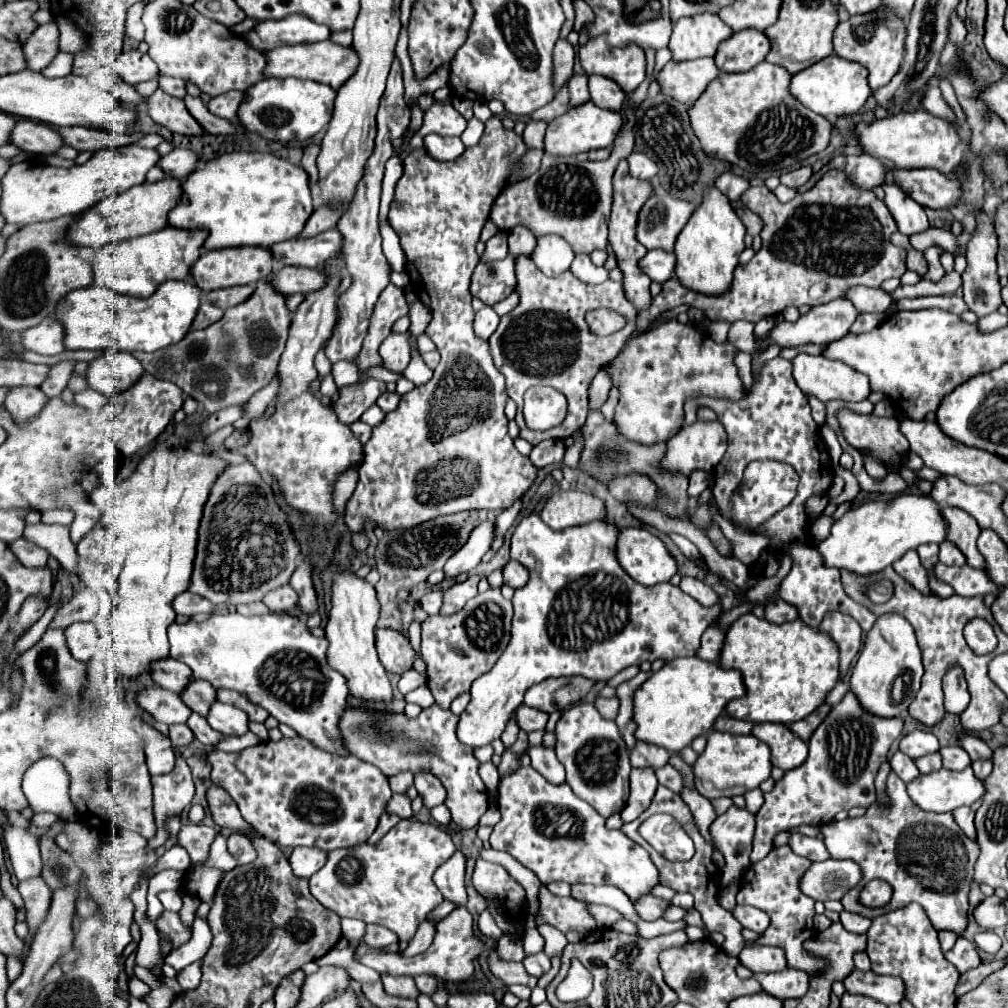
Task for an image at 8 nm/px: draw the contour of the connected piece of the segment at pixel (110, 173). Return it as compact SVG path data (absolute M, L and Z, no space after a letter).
M127 145L119 149L97 151L87 163L73 165L69 169L35 161L11 165L7 175L1 179L1 215L7 223L15 223L21 227L59 219L65 215L79 215L105 197L113 197L135 185L141 185L145 181L145 173L157 163L157 159L159 153L155 149Z

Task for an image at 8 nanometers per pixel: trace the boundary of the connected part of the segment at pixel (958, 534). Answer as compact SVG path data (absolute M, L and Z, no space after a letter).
M943 507L941 513L949 521L947 539L953 541L963 551L963 555L967 557L967 565L983 569L985 561L983 561L983 557L981 557L981 553L977 551L977 545L975 545L979 533L981 533L977 521L967 511L955 509L955 507Z

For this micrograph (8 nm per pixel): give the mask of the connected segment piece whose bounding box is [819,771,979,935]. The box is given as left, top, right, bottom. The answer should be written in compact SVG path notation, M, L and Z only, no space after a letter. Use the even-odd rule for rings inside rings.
M893 771L887 779L887 795L891 797L889 811L873 803L863 817L847 817L819 829L833 859L851 859L863 869L861 883L843 897L843 907L871 919L891 909L919 903L937 931L947 929L963 935L969 919L969 885L973 881L973 865L979 857L977 841L971 841L965 833L961 833L959 825L955 825L953 813L929 813L919 809L909 799L905 783ZM873 879L883 879L893 887L891 901L877 909L865 907L859 901L861 889Z

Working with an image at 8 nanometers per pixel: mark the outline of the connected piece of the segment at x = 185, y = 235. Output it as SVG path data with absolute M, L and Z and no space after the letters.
M163 227L151 235L141 235L135 239L109 243L101 251L97 251L93 257L93 285L107 287L117 293L131 295L131 297L149 297L157 289L157 285L161 285L165 279L189 279L189 269L201 255L201 245L203 245L205 237L207 237L207 233L201 229L187 231L187 229Z

